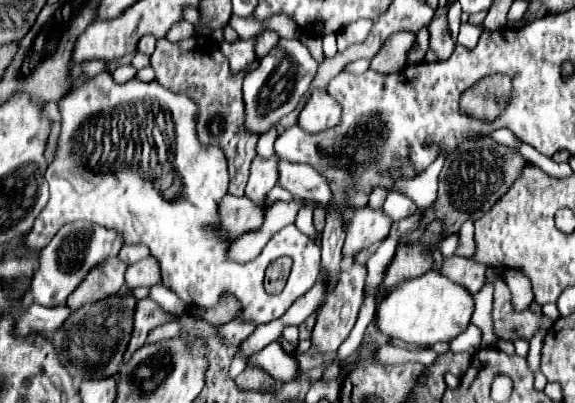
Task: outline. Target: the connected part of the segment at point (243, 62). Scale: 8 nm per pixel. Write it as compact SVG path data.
M257 37L253 39L245 39L241 43L219 43L223 55L229 59L229 65L231 65L231 71L245 71L253 61L257 61L257 55L255 55L255 41Z

